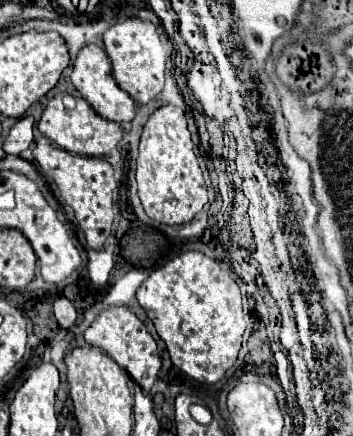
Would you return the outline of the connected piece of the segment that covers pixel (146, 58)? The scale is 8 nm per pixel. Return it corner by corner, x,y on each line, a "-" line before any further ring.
129,18
121,24
111,26
103,34
103,42
105,42
105,52
111,58
113,76
119,88
123,88
139,104
151,102
161,92
165,80
165,50
155,26
147,20

